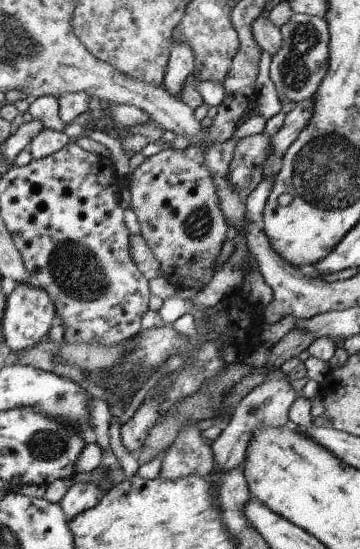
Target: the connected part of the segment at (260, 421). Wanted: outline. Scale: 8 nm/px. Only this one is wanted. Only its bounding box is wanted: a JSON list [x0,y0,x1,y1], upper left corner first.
[211,378,297,472]

